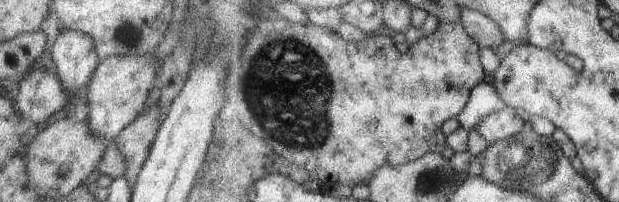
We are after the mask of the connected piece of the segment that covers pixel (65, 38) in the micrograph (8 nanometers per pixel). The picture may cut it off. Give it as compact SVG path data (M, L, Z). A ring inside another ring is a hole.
M63 29L59 31L53 46L50 48L50 55L55 63L55 69L53 69L55 76L59 78L61 86L63 86L71 96L75 94L77 90L89 84L100 61L93 44L93 39L89 35L73 29Z

